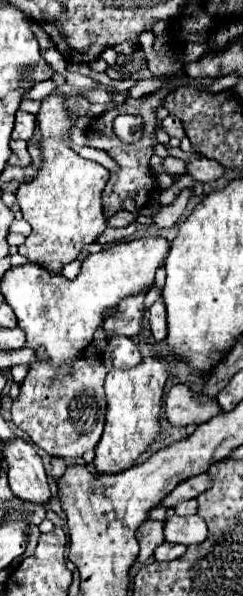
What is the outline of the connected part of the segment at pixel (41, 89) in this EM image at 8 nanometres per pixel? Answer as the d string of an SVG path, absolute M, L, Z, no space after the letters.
M48 79L48 81L44 81L44 83L38 83L28 95L26 95L26 99L42 99L42 97L48 97L52 91L56 89L56 83L52 81L52 79Z

